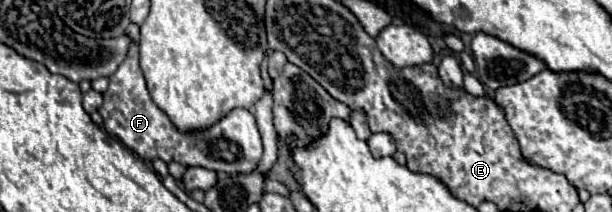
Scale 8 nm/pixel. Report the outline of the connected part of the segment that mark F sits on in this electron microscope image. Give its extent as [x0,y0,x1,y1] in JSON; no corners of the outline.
[99,43,263,173]

